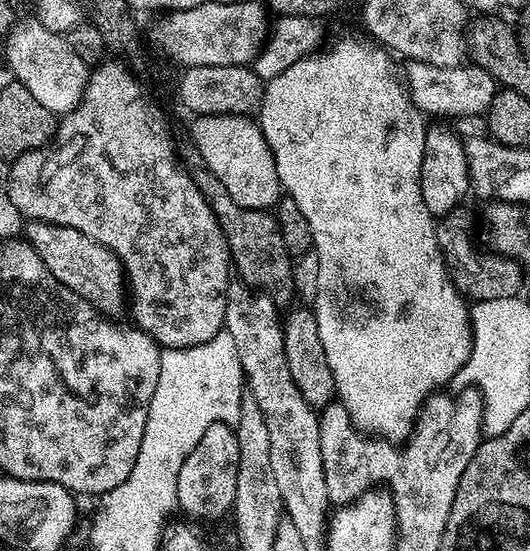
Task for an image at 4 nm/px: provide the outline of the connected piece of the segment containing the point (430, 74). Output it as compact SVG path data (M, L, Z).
M409 62L406 91L417 110L431 117L472 117L485 114L498 92L498 84L482 68L464 65L440 68L437 65Z

